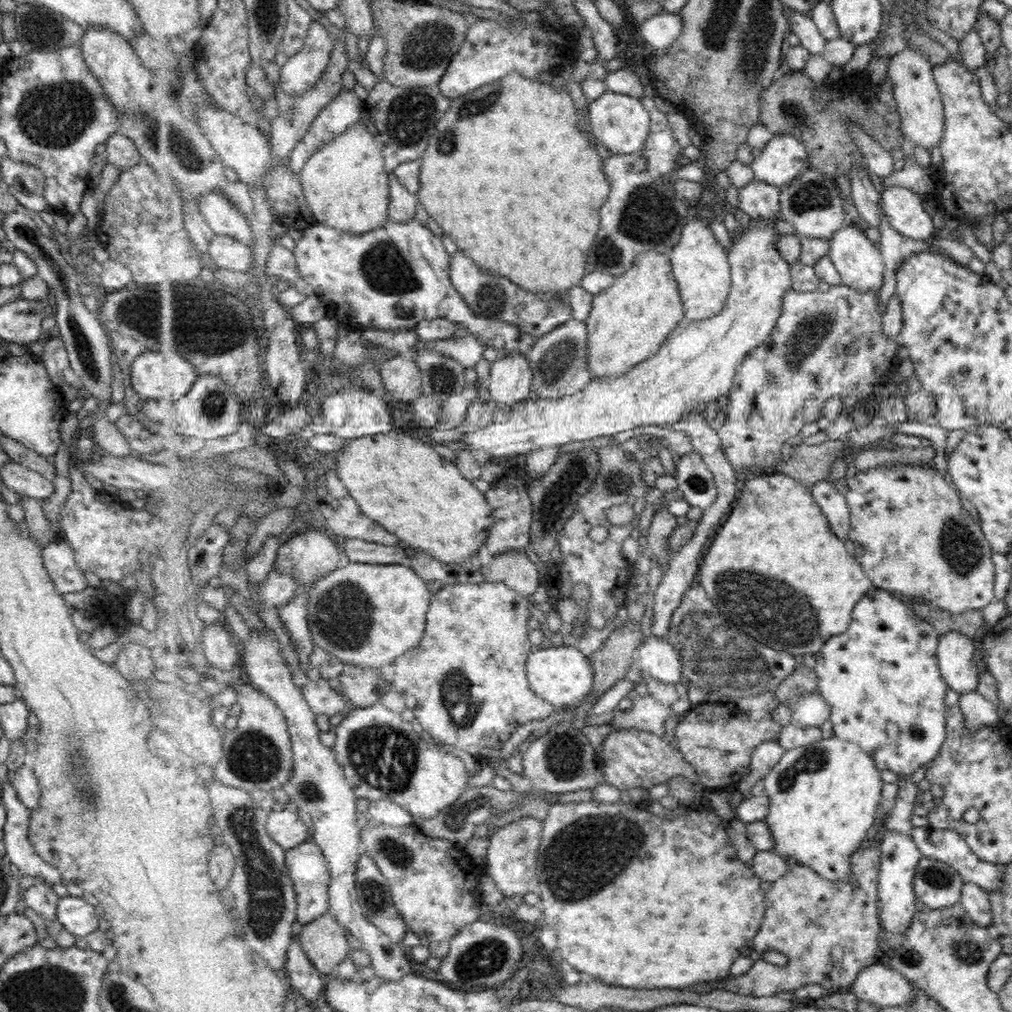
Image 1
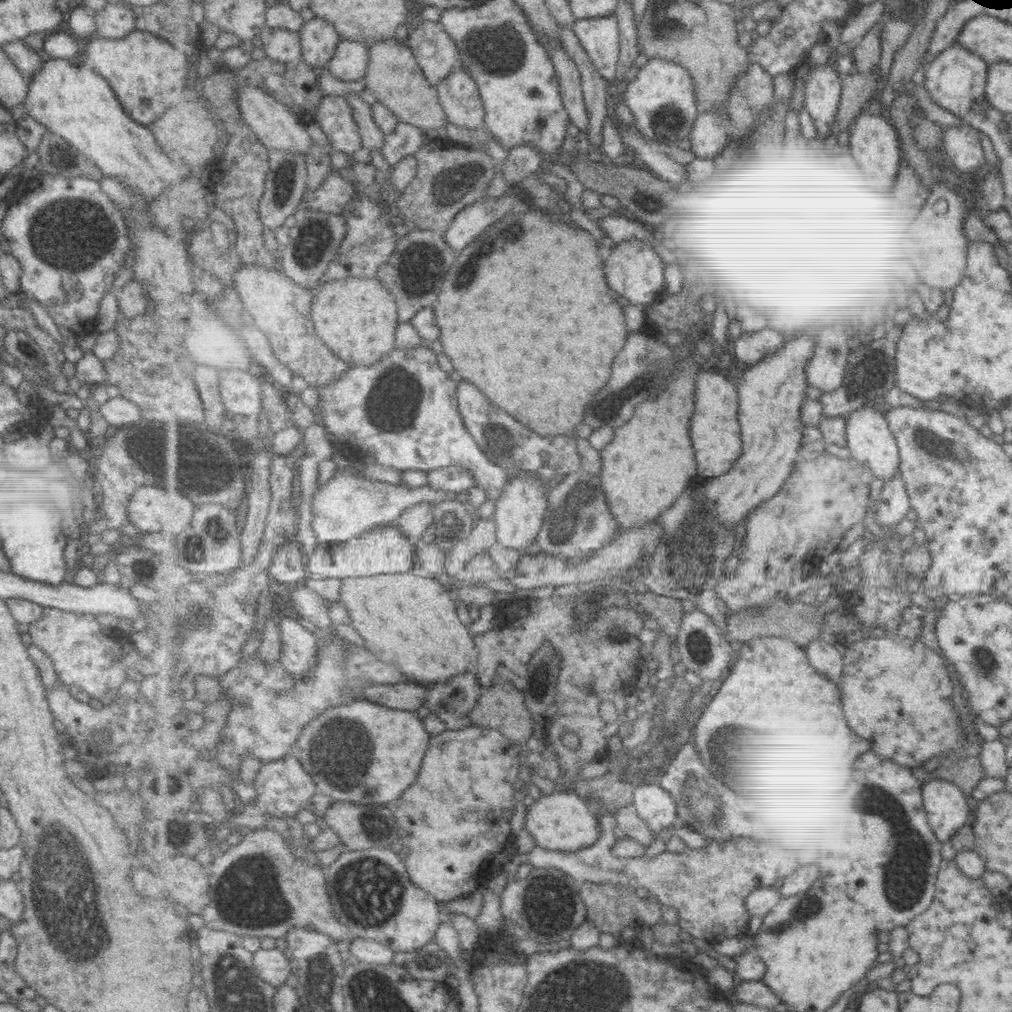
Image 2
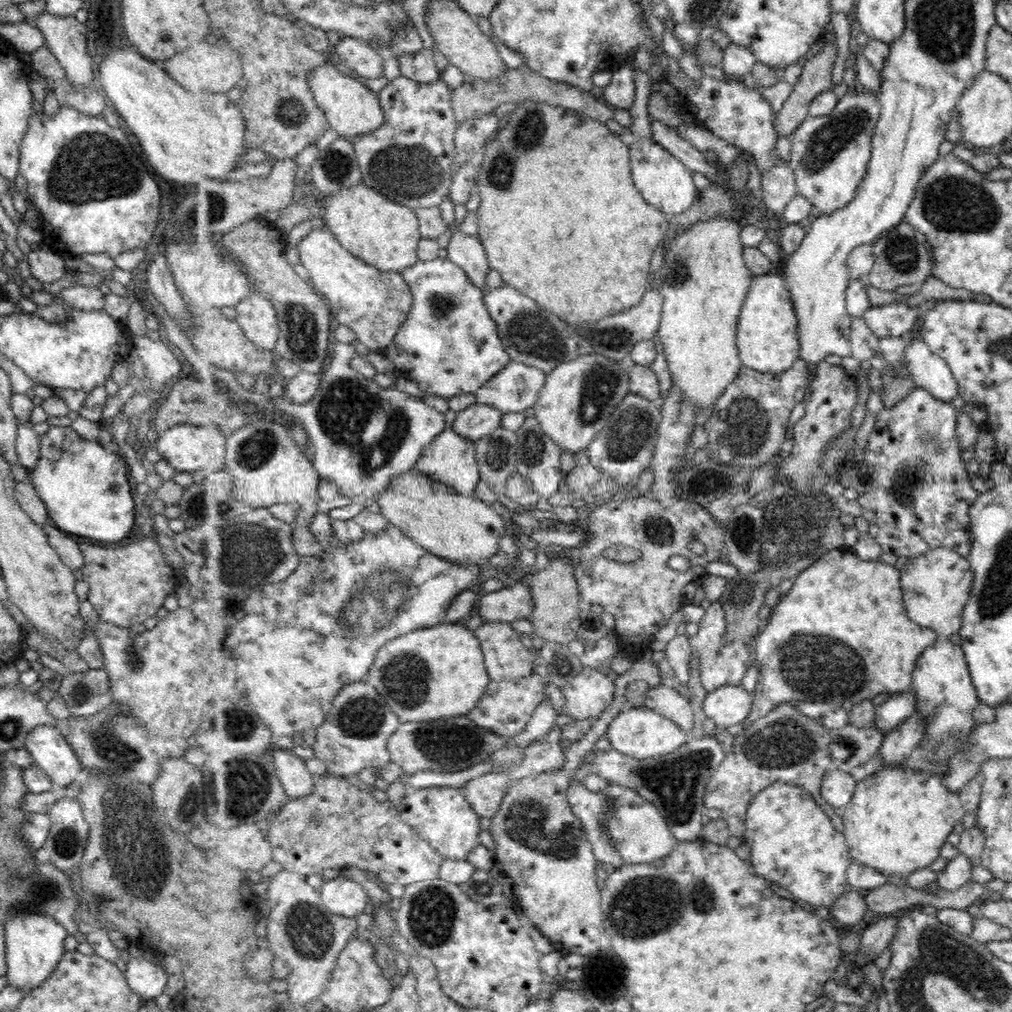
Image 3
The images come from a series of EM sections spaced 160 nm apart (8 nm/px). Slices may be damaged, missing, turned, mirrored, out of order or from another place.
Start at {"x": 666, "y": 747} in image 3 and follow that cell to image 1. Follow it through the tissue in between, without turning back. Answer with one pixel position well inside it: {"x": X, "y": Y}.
{"x": 563, "y": 676}

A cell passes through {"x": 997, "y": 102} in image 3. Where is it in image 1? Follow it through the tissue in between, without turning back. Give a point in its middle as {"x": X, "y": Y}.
{"x": 920, "y": 100}

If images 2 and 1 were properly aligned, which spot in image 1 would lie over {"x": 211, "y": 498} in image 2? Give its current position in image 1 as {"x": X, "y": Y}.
{"x": 208, "y": 363}

